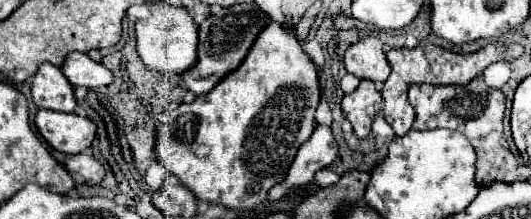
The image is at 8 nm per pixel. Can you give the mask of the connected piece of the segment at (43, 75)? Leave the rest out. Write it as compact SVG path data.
M42 64L34 74L32 100L38 108L56 112L74 112L76 108L72 84L64 78L62 70L52 64Z

